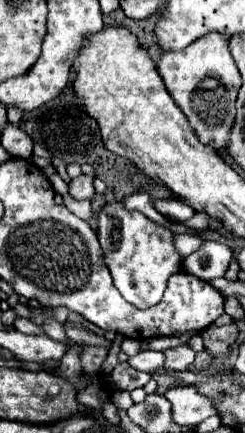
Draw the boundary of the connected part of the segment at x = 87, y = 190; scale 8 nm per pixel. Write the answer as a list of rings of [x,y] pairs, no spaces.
[[[79,175],[77,179],[71,179],[69,189],[71,189],[71,197],[75,199],[93,199],[95,195],[95,187],[93,181],[97,179],[97,175]]]

